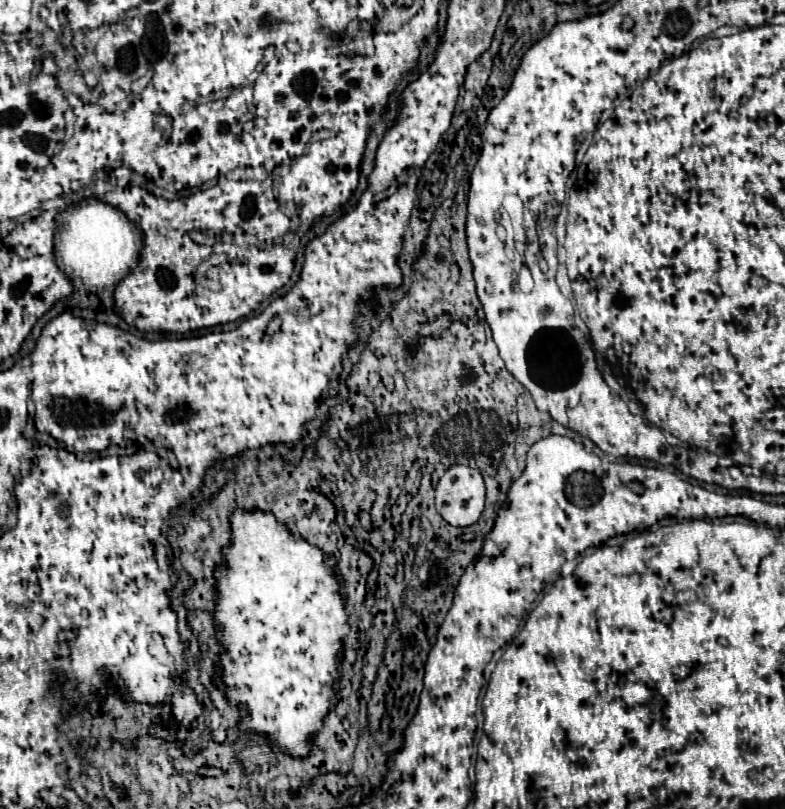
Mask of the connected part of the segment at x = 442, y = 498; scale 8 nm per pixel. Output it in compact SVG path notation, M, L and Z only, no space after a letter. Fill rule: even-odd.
M452 465L438 481L436 509L454 527L468 527L484 511L484 479L478 469Z

